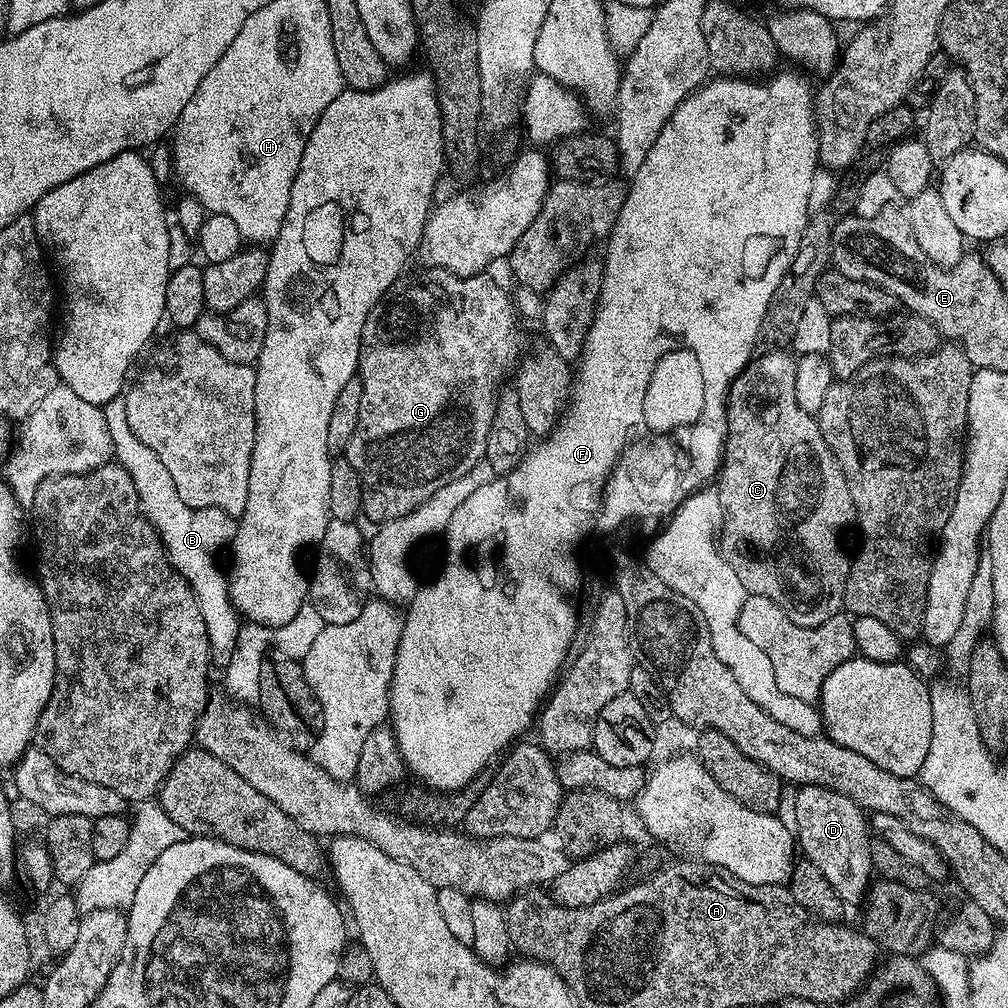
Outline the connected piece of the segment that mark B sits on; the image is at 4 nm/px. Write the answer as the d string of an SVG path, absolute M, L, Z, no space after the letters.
M122 396L116 397L104 404L102 409L108 424L108 430L110 430L115 459L133 478L134 486L139 496L141 512L155 526L156 532L164 544L164 553L168 555L168 561L171 562L178 574L182 574L186 578L186 582L194 590L194 594L198 598L198 608L202 610L202 620L206 622L211 663L215 667L217 664L217 669L222 670L228 665L230 658L234 654L236 639L242 627L242 620L235 606L232 605L232 595L228 589L229 573L225 569L224 572L220 569L220 564L216 561L216 555L223 548L225 551L231 545L233 538L236 537L237 521L229 516L227 512L214 507L191 508L182 502L182 498L177 497L177 491L169 478L169 472L166 470L166 466L162 466L158 454L155 454L150 446L146 446L144 442L139 441L138 436L130 429L130 422L128 422L126 415L126 404Z

